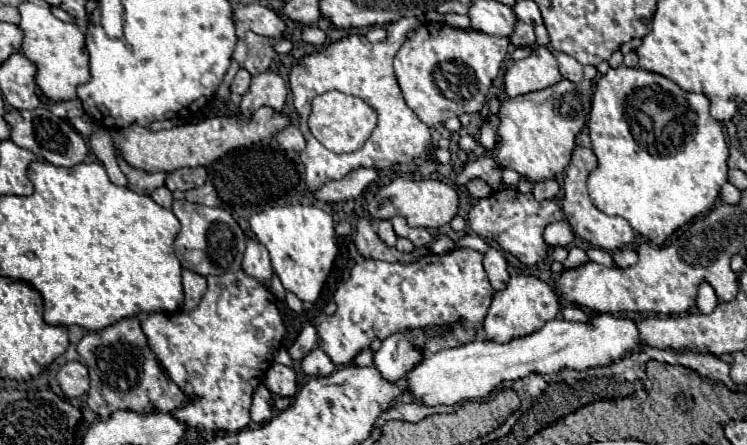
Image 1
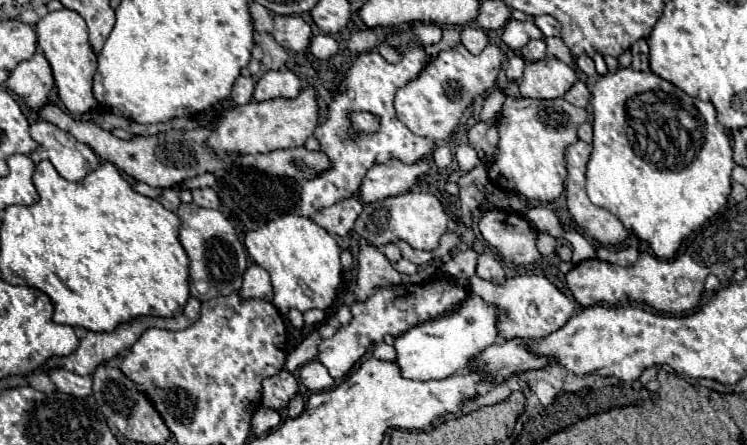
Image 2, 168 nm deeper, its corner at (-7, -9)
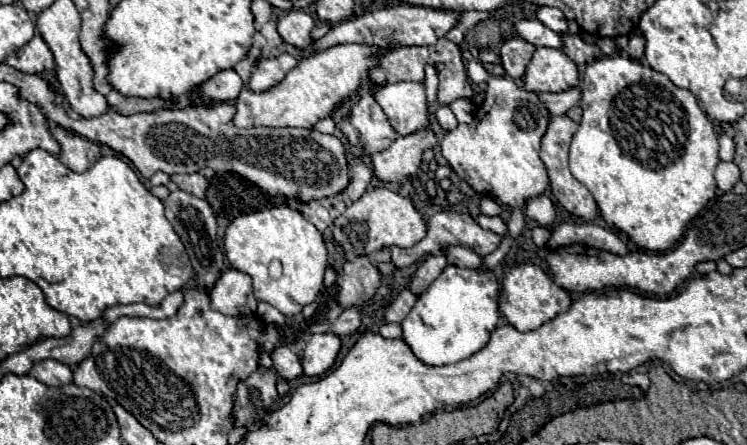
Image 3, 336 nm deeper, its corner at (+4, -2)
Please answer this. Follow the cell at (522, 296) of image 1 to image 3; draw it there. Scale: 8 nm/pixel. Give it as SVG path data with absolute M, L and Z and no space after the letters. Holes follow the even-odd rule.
M532 263L518 265L518 267L510 269L502 279L500 311L508 319L508 323L514 325L518 331L534 331L534 329L538 329L540 325L548 323L556 315L568 311L570 303L572 303L570 293L566 293L562 287L554 285L548 279L548 275L540 267L536 267Z

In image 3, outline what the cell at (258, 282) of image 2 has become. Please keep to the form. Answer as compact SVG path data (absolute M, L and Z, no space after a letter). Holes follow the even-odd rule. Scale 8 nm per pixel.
M224 269L224 275L216 279L212 291L208 291L210 307L222 315L254 315L256 297L252 293L252 279L236 269Z

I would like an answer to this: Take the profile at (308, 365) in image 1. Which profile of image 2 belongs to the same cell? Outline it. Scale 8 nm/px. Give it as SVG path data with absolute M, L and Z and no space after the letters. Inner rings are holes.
M315 360L315 362L309 362L305 366L301 366L299 370L299 380L313 392L319 392L319 390L329 390L335 386L335 380L331 378L331 374L327 374L327 368Z

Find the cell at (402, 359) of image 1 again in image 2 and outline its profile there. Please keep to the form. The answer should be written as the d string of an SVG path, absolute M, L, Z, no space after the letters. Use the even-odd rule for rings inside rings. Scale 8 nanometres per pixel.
M471 292L469 298L455 312L413 326L411 330L395 338L393 344L397 352L395 364L399 366L403 378L411 378L411 380L443 380L457 372L467 372L469 360L477 352L495 344L497 338L495 324L497 324L495 308Z

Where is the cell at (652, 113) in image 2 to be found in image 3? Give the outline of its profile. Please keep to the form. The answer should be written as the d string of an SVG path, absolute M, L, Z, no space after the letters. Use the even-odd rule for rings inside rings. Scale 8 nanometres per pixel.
M620 55L594 59L584 71L580 91L584 115L570 145L572 175L596 199L600 217L628 235L632 243L648 251L668 251L676 247L688 221L716 197L714 169L720 159L718 137L710 119L688 89L680 89L666 75Z

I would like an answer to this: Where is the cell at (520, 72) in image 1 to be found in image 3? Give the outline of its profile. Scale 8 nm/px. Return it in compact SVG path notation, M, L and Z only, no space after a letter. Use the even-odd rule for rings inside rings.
M538 47L532 55L532 61L524 73L526 91L566 91L578 85L578 67L562 51L550 47Z

